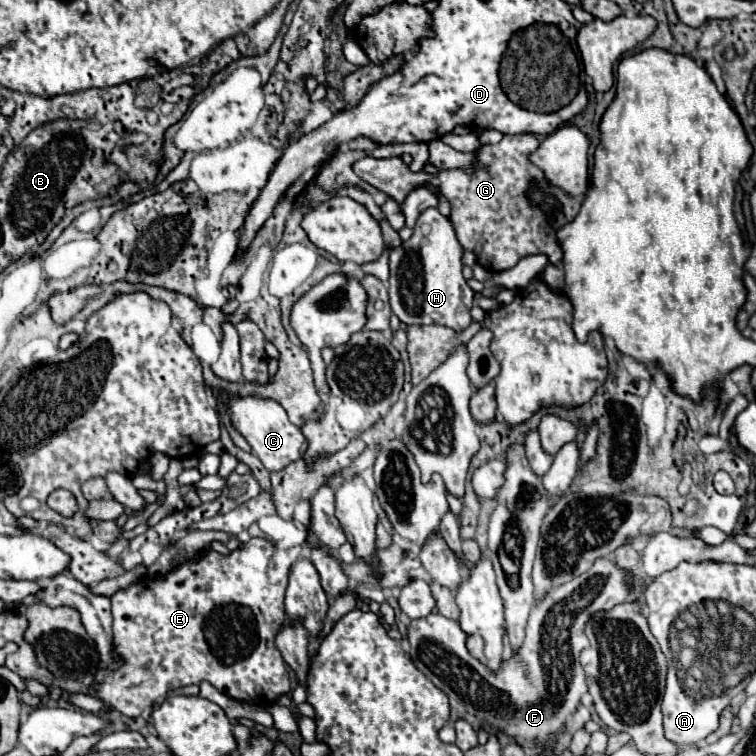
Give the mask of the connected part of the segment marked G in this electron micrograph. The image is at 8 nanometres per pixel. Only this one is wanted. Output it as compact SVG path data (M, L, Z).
M530 133L504 135L504 139L496 145L480 145L474 153L472 173L464 169L440 171L438 175L430 175L426 171L412 173L400 157L364 157L354 163L354 173L396 203L402 203L408 193L418 187L436 187L450 203L450 217L460 245L466 251L472 251L478 265L486 271L508 271L520 259L538 253L546 255L552 265L558 265L562 261L562 249L552 223L558 223L558 229L562 229L574 221L581 203L580 199L574 199L544 181L544 173L530 161L530 153L534 153L538 145L538 137Z

